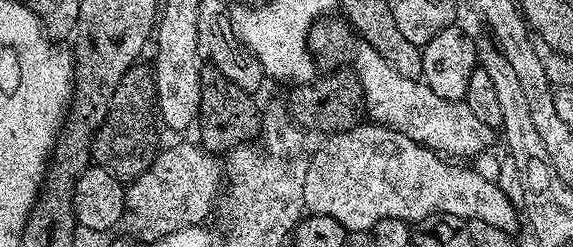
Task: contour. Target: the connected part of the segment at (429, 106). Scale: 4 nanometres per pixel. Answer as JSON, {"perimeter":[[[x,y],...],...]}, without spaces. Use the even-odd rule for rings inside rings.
{"perimeter":[[[319,18],[314,21],[314,27],[310,29],[311,53],[342,52],[344,59],[354,63],[352,71],[362,87],[364,112],[366,116],[370,115],[367,117],[373,123],[385,124],[387,128],[412,138],[417,144],[433,148],[435,152],[450,158],[474,158],[491,147],[494,136],[496,140],[495,129],[479,122],[465,102],[440,98],[440,94],[432,94],[421,79],[413,80],[398,74],[370,44],[354,44],[355,33],[345,19],[329,20]]]}

